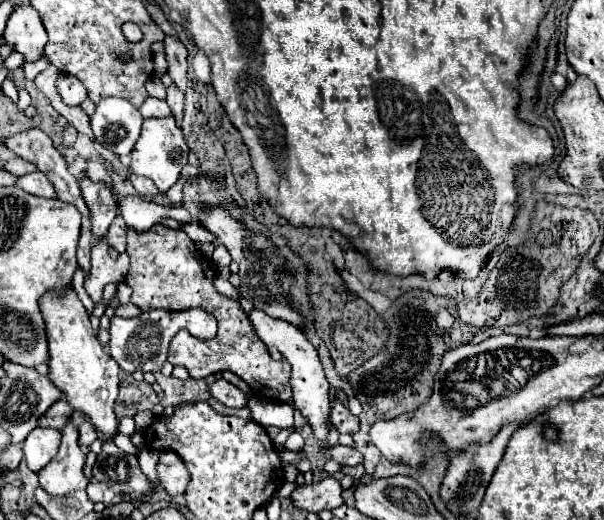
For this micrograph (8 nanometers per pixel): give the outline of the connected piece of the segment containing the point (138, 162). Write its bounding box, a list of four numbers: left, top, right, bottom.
[130,118,188,192]

